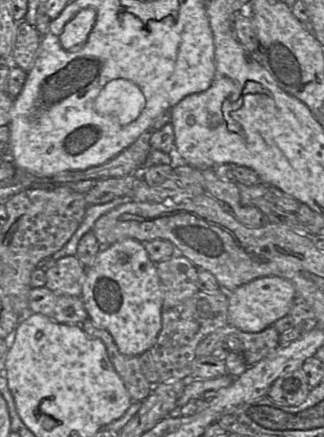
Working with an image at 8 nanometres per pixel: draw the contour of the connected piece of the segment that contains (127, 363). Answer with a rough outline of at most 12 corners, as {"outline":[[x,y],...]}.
{"outline":[[89,317],[86,334],[104,343],[133,402],[143,402],[153,385],[139,356],[121,354],[112,335]]}

